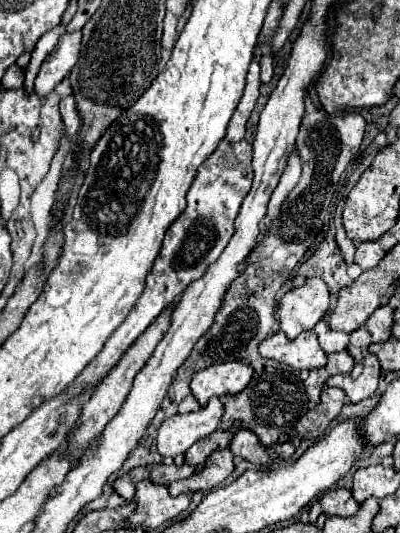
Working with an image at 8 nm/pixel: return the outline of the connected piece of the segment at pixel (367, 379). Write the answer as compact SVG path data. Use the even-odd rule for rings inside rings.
M367 354L363 374L357 380L351 376L333 376L327 380L327 386L337 386L337 388L345 390L345 394L351 402L361 402L375 394L379 376L381 376L381 366L379 366L377 356Z

